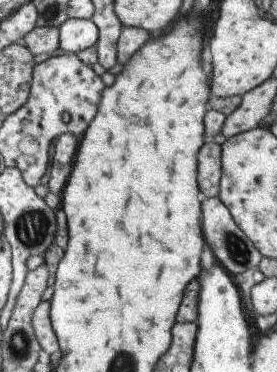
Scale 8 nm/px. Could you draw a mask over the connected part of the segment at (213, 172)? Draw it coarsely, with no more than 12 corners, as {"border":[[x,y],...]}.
{"border":[[221,140],[199,154],[199,188],[217,197],[222,173]]}

